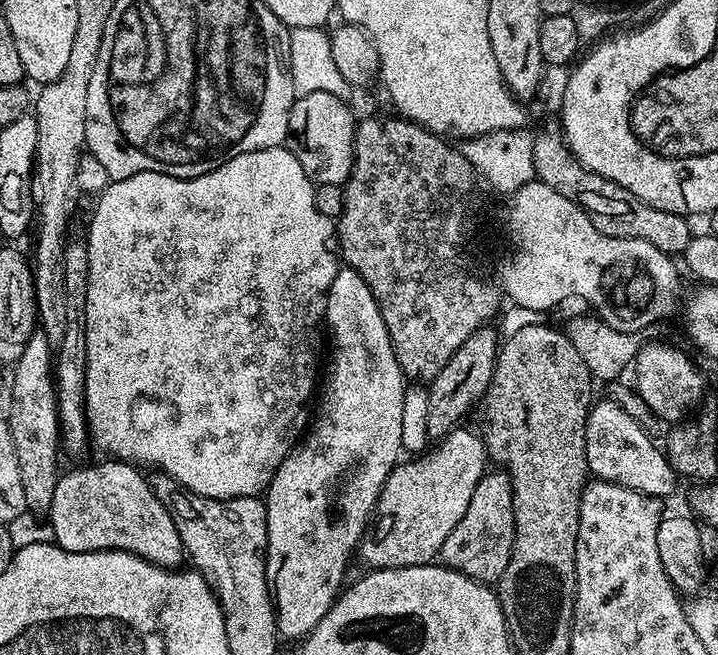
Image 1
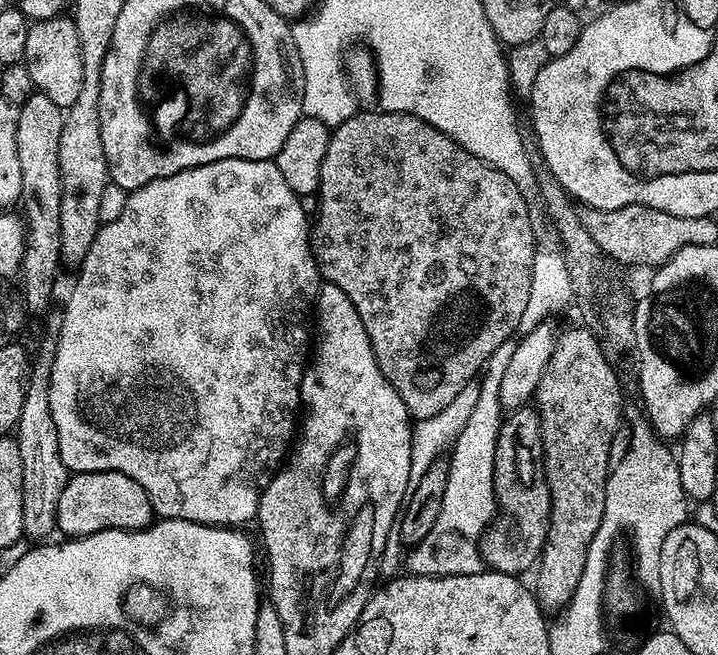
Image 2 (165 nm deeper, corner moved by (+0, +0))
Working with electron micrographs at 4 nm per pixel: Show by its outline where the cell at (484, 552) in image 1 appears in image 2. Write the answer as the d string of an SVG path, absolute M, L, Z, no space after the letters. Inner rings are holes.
M525 406L505 415L494 450L494 490L503 515L480 540L480 556L491 571L519 577L537 567L548 537L552 495L544 477L544 443L540 437L540 413Z

